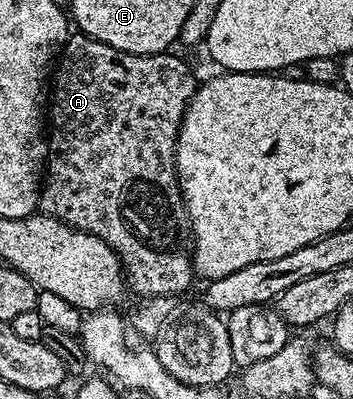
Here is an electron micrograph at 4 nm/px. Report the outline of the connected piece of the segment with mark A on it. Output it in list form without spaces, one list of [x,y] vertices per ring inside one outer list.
[[[83,35],[69,36],[68,42],[64,44],[62,52],[59,54],[58,60],[54,65],[54,80],[50,85],[50,136],[47,138],[48,155],[46,158],[46,176],[42,181],[42,188],[40,191],[40,204],[38,206],[41,214],[48,214],[61,223],[71,225],[75,229],[80,229],[82,232],[92,233],[98,239],[104,240],[113,251],[120,257],[120,262],[123,265],[123,271],[126,274],[126,285],[129,290],[136,292],[138,296],[144,297],[140,299],[151,299],[154,297],[167,297],[169,299],[175,298],[175,293],[184,293],[192,285],[192,277],[194,278],[194,270],[192,268],[192,250],[190,242],[192,240],[192,230],[188,224],[188,212],[184,206],[184,196],[180,193],[180,181],[176,177],[176,140],[180,134],[180,124],[184,118],[186,107],[190,103],[190,99],[196,94],[198,88],[198,80],[192,74],[192,69],[180,57],[175,57],[175,52],[165,51],[163,53],[147,53],[146,55],[138,55],[137,53],[127,53],[126,51],[118,51],[114,47],[110,47],[101,41],[95,41],[92,37],[85,37]]]

